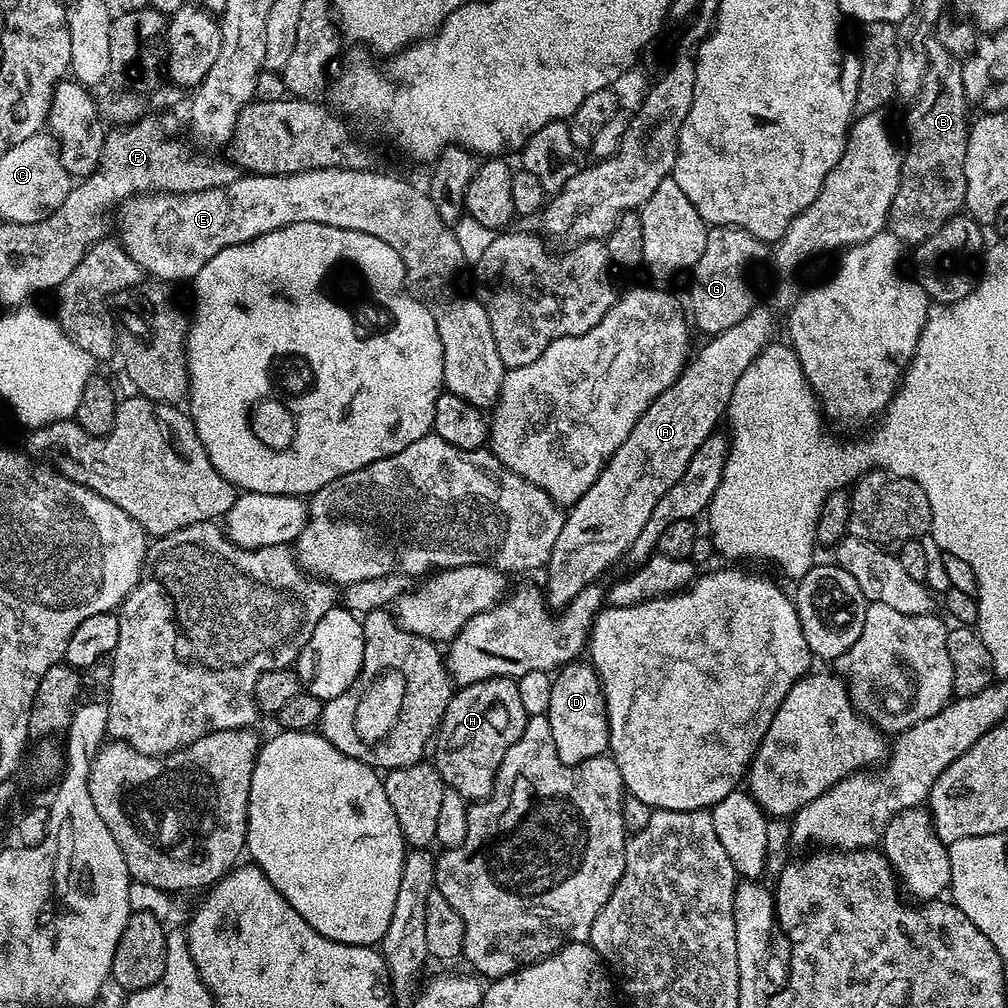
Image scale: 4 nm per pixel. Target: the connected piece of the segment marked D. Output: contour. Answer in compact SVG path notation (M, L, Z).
M573 662L564 665L552 676L550 706L546 713L554 746L563 764L580 764L595 756L603 756L608 746L608 711L598 674L591 663Z

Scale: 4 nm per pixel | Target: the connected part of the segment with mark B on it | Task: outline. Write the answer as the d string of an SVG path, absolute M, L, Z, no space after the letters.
M937 42L928 45L928 69L920 97L908 112L908 148L903 149L898 194L890 202L887 231L899 238L901 245L915 246L930 234L938 234L951 216L964 208L966 194L966 146L970 101L962 90L962 63Z

